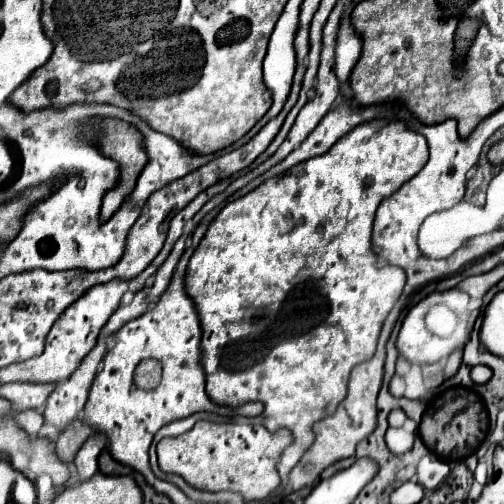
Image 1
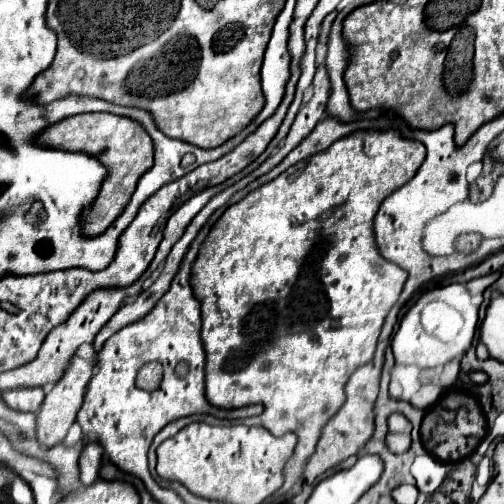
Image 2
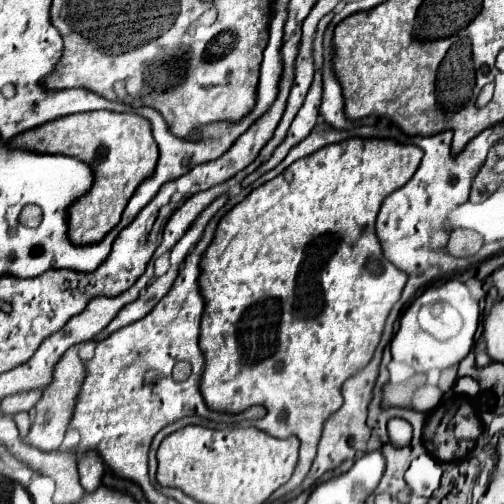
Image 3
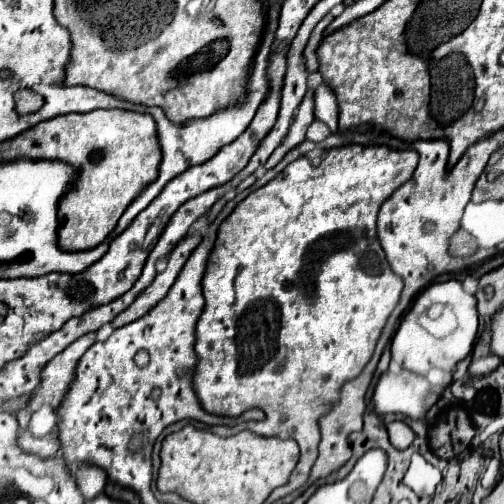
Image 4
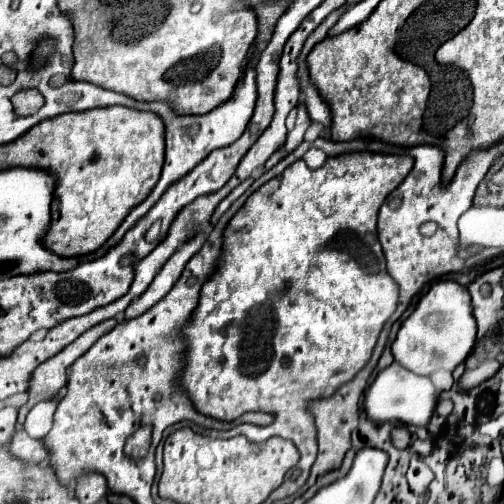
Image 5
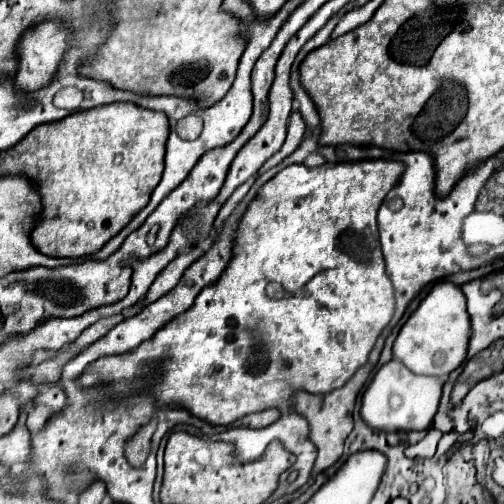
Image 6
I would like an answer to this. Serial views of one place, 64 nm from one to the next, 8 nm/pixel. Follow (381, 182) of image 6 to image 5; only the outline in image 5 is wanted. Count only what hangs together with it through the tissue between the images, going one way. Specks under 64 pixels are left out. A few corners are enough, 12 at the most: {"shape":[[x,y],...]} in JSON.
{"shape":[[412,156],[304,160],[228,222],[184,328],[196,410],[274,414],[366,366]]}

